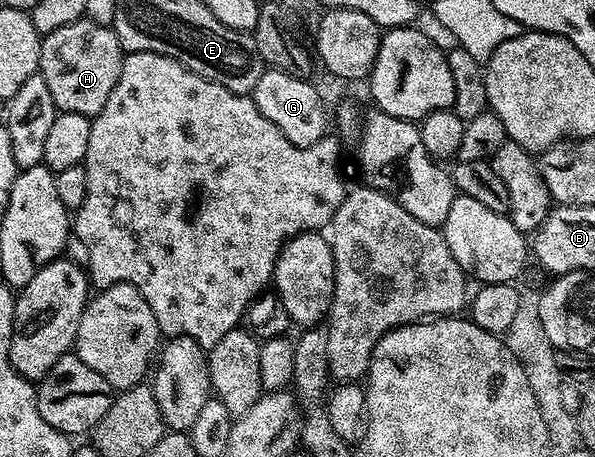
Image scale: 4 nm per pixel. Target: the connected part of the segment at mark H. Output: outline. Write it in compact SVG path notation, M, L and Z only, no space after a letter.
M83 16L43 37L38 69L44 76L44 84L48 84L48 92L52 92L57 110L93 119L104 104L108 104L108 96L112 96L112 88L116 88L116 80L120 80L123 57L124 51L114 29Z

